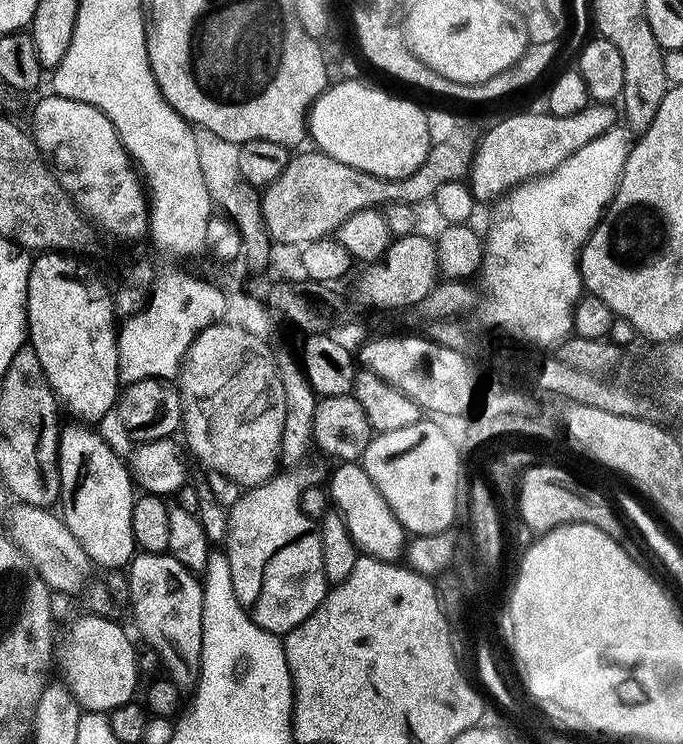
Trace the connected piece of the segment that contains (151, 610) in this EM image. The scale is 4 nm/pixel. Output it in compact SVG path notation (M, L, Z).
M139 551L128 564L130 588L130 610L133 610L138 628L149 646L160 656L167 672L167 677L182 690L193 689L200 676L201 644L204 637L202 610L204 609L204 589L195 573L185 567L171 553Z

